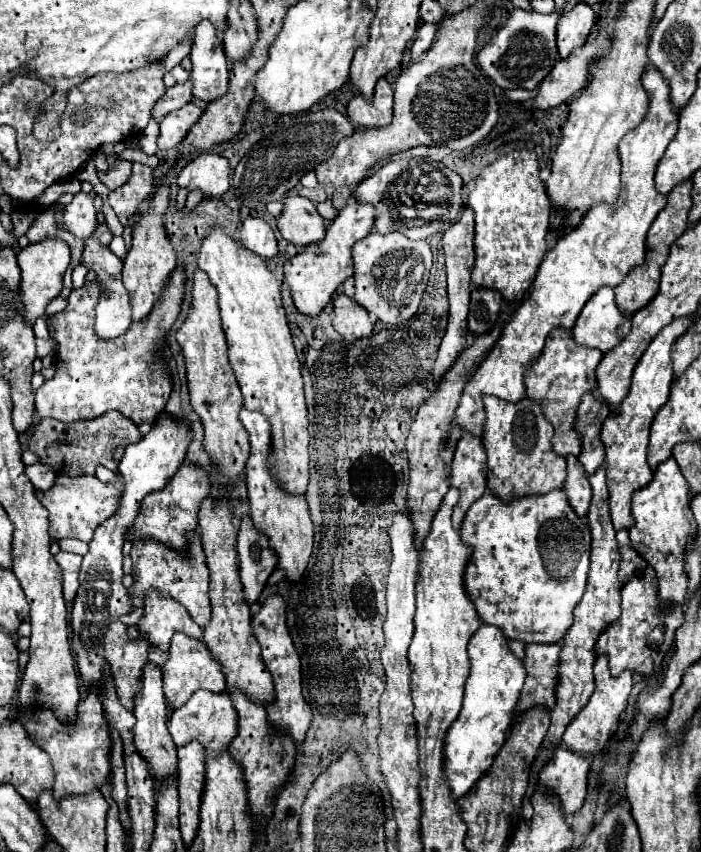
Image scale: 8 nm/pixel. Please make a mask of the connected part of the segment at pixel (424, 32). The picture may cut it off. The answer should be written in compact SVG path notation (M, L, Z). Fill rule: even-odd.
M421 23L421 27L415 33L415 41L411 47L411 59L419 59L435 41L437 35L437 25L429 25L429 23Z

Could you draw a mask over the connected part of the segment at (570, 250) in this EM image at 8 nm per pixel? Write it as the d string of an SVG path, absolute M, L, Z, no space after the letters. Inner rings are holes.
M649 67L643 75L643 87L649 91L651 101L645 119L633 131L629 131L619 143L621 155L621 195L613 205L593 207L581 221L577 229L557 239L557 245L541 261L535 281L521 301L521 305L511 313L511 319L503 325L501 337L497 339L491 353L479 363L473 377L467 381L461 395L459 407L453 417L453 427L471 433L473 437L483 437L485 429L485 411L483 395L495 395L509 403L525 397L523 371L529 361L533 361L543 345L545 337L555 327L571 329L579 317L585 303L601 287L617 287L635 267L645 261L645 235L651 227L657 213L665 207L667 199L655 189L655 169L661 161L669 141L677 133L679 115L673 113L669 101L669 87L665 85L661 73L655 67Z

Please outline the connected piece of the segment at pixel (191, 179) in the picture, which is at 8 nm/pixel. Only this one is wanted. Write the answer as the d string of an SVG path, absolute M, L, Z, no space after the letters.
M203 153L189 161L177 175L177 187L187 191L201 191L211 199L229 189L229 161L219 155Z

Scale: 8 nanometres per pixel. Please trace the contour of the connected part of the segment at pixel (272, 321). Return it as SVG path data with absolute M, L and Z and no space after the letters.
M219 227L211 229L209 237L203 239L199 249L199 269L209 275L209 281L215 285L219 293L219 307L221 307L221 319L223 319L223 331L227 337L227 357L233 367L235 379L241 387L241 393L245 397L245 407L249 411L259 411L267 417L271 423L271 449L267 455L267 465L271 471L271 477L277 481L277 485L289 493L289 495L305 495L307 483L309 483L309 421L307 421L307 407L305 407L305 395L303 395L303 377L301 377L301 365L295 355L295 347L291 341L289 325L285 319L285 311L281 305L281 291L279 281L269 271L267 263L253 255L251 251L245 251L241 243L229 239Z

